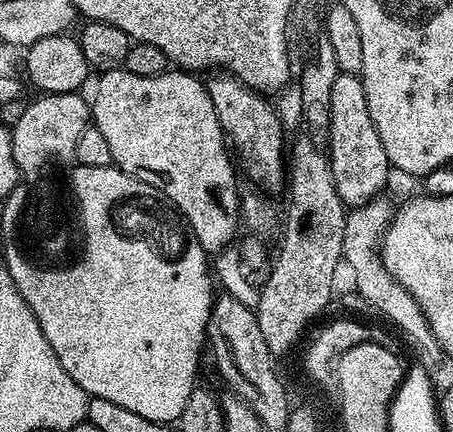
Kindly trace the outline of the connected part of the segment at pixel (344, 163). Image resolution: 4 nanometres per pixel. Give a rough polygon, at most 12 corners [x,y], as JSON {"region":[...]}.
{"region":[[359,76],[332,85],[329,156],[347,209],[392,168]]}

